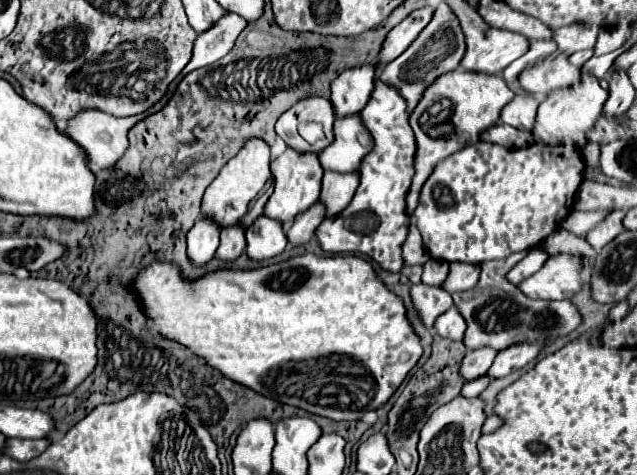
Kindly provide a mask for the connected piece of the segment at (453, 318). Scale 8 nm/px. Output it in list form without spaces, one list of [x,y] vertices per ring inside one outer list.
[[[452,306],[448,312],[440,314],[434,322],[434,332],[440,334],[442,338],[450,338],[450,340],[462,340],[464,332],[466,332],[466,322],[460,316],[460,312]]]

